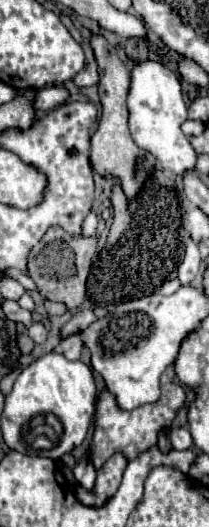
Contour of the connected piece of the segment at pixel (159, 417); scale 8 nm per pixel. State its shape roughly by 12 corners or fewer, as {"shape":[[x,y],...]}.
{"shape":[[174,366],[160,398],[118,408],[104,388],[96,400],[90,462],[100,470],[116,452],[126,460],[158,444],[186,400]]}

